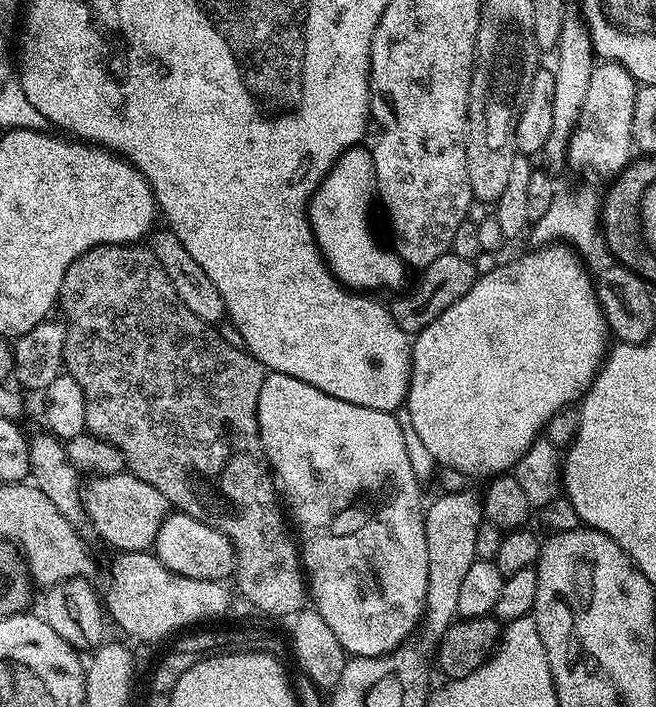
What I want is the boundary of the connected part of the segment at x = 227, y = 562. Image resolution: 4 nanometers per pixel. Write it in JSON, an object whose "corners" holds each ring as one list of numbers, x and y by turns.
{"corners":[[175,510,169,511,158,530,154,555,167,568,174,570,174,574,182,574,195,580,224,582,236,571,236,552,232,548,232,541,226,539,218,530,198,522,198,518,190,518,184,512]]}

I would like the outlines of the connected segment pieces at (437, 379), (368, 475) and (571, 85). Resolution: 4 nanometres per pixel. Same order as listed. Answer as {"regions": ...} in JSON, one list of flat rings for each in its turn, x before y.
{"regions":[[[552,242,547,246,537,247,535,250,532,250,536,252,528,252,525,256,520,256,517,260,510,261,509,264,504,264,504,262,497,263,495,271,484,275,477,275,474,286,470,286,470,290,466,290,466,294,462,294,462,298,458,302,454,302,454,306,450,306,450,310,442,310,442,314,438,314,438,318,434,318,434,322,430,322,430,326,426,326,421,332,415,333,414,339,412,340,412,377,408,379,406,414,410,418,412,428,418,434,418,438,422,438,422,446,426,446,426,450,430,450,432,459,437,465,444,464,440,466,447,466,453,472,463,472,465,477,468,478,478,475,479,472,484,475,484,478,491,478,515,469,516,463,528,453,528,449,531,448,533,444,537,443,538,437,543,433,544,428,548,424,548,419,558,410,575,405,577,401,583,397,584,393,588,391,588,387,592,385,592,379,596,377,597,372,600,371,601,363,606,355,604,343,610,340,608,323,604,321,604,315,602,314,600,303,596,297,594,280,590,272,588,276,587,270,579,264,578,261,580,260,573,253,570,255,560,247,562,246,559,243]],[[268,372,262,382,262,394,258,394,258,430,262,438,262,450,272,473,272,481,276,483,276,491,298,541,300,563,306,577,311,607,318,614,322,614,326,626,334,630,334,638,342,642,349,657,383,656,394,651,413,635,411,632,415,628,417,631,421,627,425,619,429,577,424,525,426,500,420,497,422,482,410,467,410,458,406,458,406,442,399,419,391,412,370,410,366,406,354,406,354,402,342,402,342,398,330,398,330,394,322,394,318,386,310,386,310,382,298,382,298,378,290,378,290,374]],[[583,23,568,24,560,32,560,45,556,48,556,64,554,71,554,126,550,126,550,136,542,153,543,159,548,159,547,167,565,167,568,157,568,139,576,128,578,114,582,110,582,102,586,102,586,86,590,86,590,74,594,67,592,40,588,37,588,29]]]}

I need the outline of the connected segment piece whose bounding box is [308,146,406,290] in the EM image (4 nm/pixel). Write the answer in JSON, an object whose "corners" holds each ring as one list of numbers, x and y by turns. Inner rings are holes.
{"corners":[[364,146,348,148,334,162,334,166,326,174,326,178,318,186,318,190,312,195,308,204,308,221,312,224,312,233,316,244,320,247,320,253,324,261,328,263,328,269,336,275,341,284,353,290,372,290,368,288,396,288,404,280,405,265,399,256,393,254,387,247,376,241,372,233,372,224,368,221,368,211,374,204,376,192,376,171,372,161,371,151]]}

